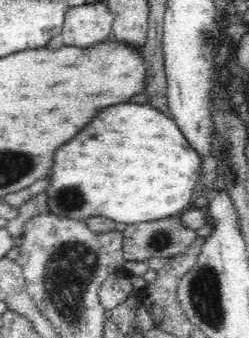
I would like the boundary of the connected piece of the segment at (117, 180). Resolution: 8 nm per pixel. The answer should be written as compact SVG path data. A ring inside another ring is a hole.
M120 103L116 107L102 109L90 125L70 139L70 143L58 147L50 171L50 185L45 191L46 203L52 214L74 220L106 217L119 227L158 221L185 211L203 169L204 161L182 137L170 115L160 115L160 111L152 109L151 105Z

